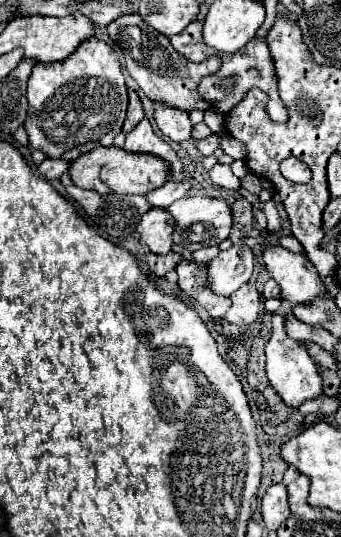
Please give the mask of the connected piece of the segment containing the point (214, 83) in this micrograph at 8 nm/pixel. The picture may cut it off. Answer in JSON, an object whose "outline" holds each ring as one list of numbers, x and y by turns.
{"outline":[[251,39,245,45,245,49,241,49,235,55,221,53,221,61,223,61,223,67,217,73,213,73,207,79,199,81,199,95,205,101,209,101,217,111,229,113,229,109,235,103,239,103,243,99,243,95,251,87,259,87,261,91,268,95,268,98,271,95,271,99,277,99,277,77,275,77,275,69,273,69,271,55,269,55,269,49,267,49,265,39]]}

